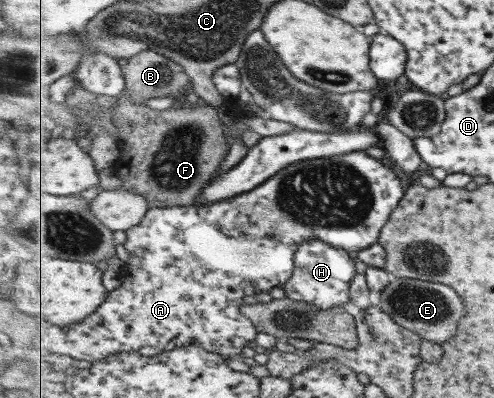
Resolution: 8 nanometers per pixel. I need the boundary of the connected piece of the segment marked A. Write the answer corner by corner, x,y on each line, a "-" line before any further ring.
353,151
346,155
333,155
332,157
321,157
320,159
305,159
298,163
293,163
290,167
283,169
274,175
266,183
258,186
252,191
242,193
236,197
222,200
220,203
212,203
206,207
175,206
170,208
150,208
146,217
140,225
132,227
126,231
127,240
123,244
129,254
129,261
122,265
120,270
121,285
109,292
106,301
88,318
82,322
73,323
69,326
52,325
47,334
37,333
34,338
28,341
28,353
35,357
40,357
40,349
44,349
45,361
60,361
65,357
72,357
76,360
84,359
89,362
96,362
110,355
122,353
123,351
138,351
142,347
157,347
163,351
172,351
180,347
186,347
192,343
201,344
208,351
216,352
226,357
238,359
242,349
256,339
258,328
253,320
248,319
242,312
246,295
256,295
258,292
269,292
272,287
284,287
285,283
293,277
295,257
298,247
302,242
309,239
319,239
329,243
331,246
342,248
353,254
365,250
379,242
383,227
389,222
393,211
405,198
407,189
402,187
402,179
386,167
380,160
370,157
364,151

